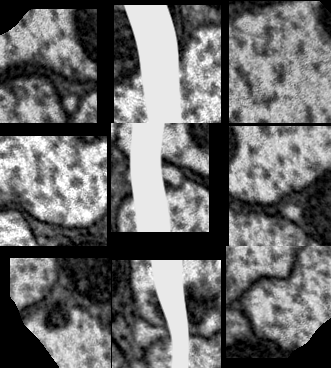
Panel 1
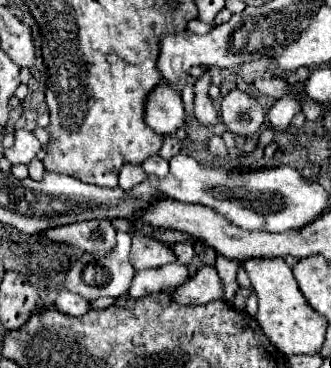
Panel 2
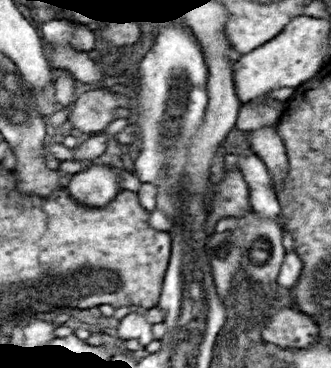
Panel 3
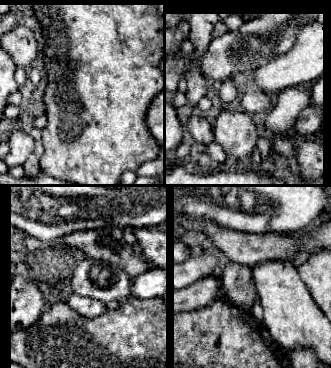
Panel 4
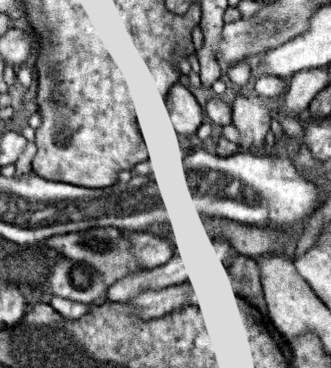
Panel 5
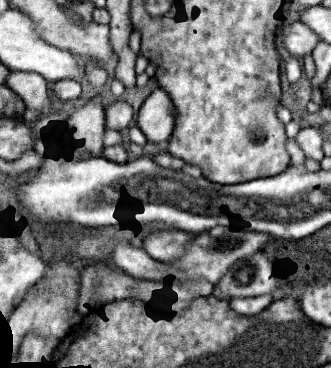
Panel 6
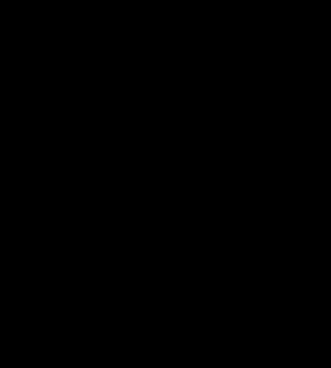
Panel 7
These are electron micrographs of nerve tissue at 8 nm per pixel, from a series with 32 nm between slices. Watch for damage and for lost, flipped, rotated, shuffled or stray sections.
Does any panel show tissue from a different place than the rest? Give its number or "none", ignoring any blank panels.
1

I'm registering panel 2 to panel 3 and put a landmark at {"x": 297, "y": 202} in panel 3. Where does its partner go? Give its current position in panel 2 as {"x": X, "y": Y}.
{"x": 141, "y": 314}

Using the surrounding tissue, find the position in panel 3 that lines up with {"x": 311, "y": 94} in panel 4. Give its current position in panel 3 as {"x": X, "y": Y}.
{"x": 54, "y": 36}

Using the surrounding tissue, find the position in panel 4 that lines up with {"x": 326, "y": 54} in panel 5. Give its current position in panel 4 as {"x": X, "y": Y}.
{"x": 310, "y": 71}

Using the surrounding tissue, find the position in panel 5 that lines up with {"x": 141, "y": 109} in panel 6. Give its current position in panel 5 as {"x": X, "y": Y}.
{"x": 198, "y": 105}

